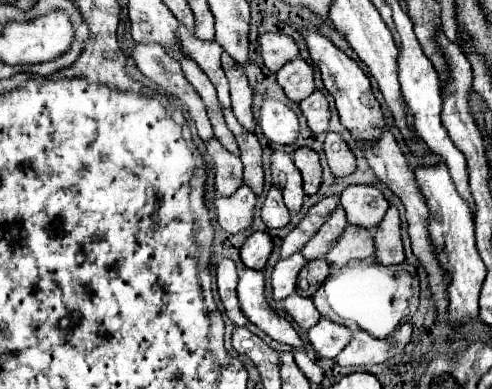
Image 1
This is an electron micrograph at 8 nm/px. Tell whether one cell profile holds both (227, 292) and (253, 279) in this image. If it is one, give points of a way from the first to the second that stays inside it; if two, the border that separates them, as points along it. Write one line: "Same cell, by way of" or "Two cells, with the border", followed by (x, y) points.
Two cells, with the border (240, 272), (237, 285), (238, 300), (248, 320), (256, 326)

